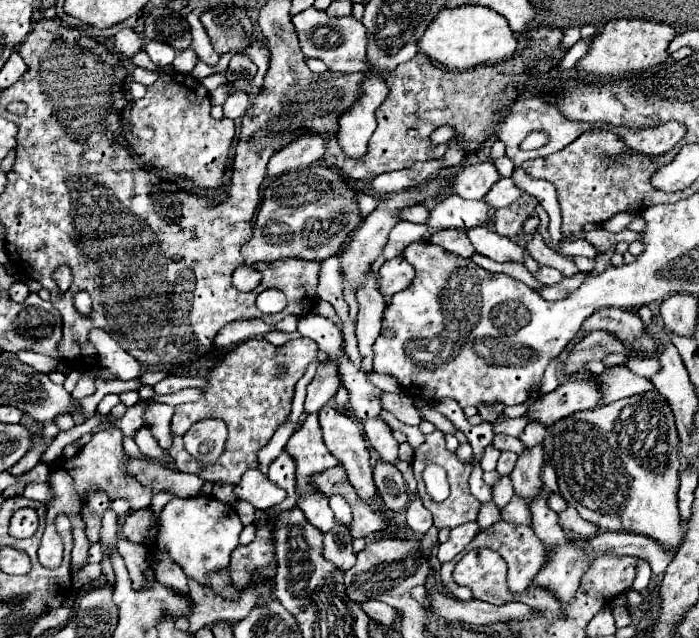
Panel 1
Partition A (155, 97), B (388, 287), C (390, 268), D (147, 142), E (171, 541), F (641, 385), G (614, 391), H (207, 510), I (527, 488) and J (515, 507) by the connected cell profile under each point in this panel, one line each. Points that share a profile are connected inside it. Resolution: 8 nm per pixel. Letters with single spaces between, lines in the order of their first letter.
A D
B C
E H
F G
I
J

